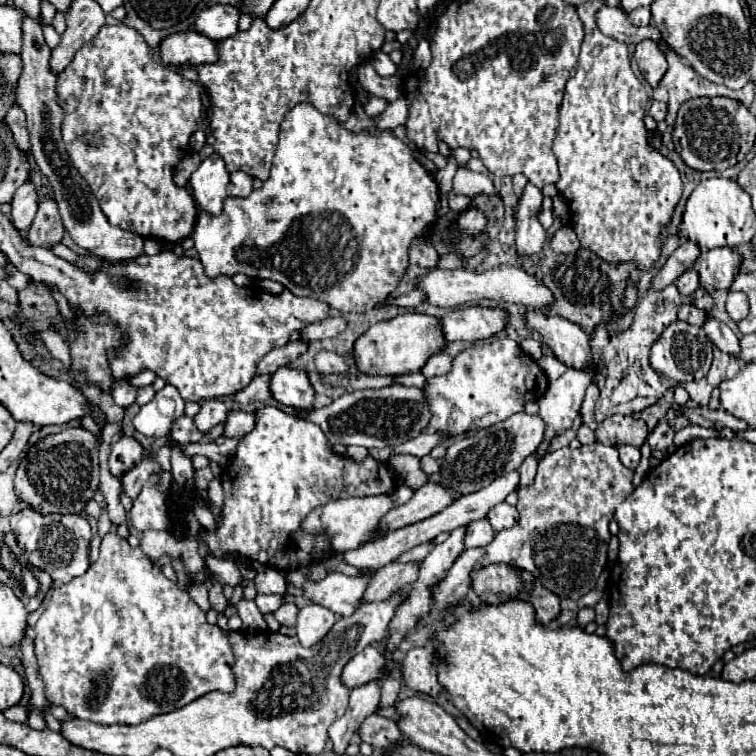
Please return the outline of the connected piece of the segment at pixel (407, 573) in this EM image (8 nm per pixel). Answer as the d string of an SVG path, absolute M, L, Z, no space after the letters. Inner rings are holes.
M392 562L386 568L378 570L366 588L366 594L362 596L360 604L366 602L382 602L386 598L390 598L394 592L410 586L414 580L418 578L418 564L410 562L410 564L400 564L400 562Z

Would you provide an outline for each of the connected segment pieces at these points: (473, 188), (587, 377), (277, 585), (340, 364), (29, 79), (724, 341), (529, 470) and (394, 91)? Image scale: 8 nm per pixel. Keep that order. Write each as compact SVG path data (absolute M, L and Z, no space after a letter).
M458 167L453 178L452 190L455 195L466 195L470 198L478 194L498 194L492 180L484 174L476 174L466 167Z
M590 366L582 370L568 368L558 380L550 382L546 394L538 400L538 416L544 420L544 440L536 450L538 458L544 458L548 454L550 442L566 432L572 426L574 418L580 414L584 392L592 382L592 376L594 372Z
M262 570L258 572L254 583L258 594L286 594L286 578L282 570Z
M320 350L316 356L314 356L314 362L316 362L316 368L320 372L326 372L326 374L342 374L348 370L346 362L336 354L336 352L330 352L330 350Z
M24 18L22 24L24 30L24 46L22 46L22 60L24 60L24 70L20 74L18 80L18 88L16 88L16 102L20 104L20 108L26 112L26 120L28 120L28 132L30 132L30 142L32 142L32 156L36 160L36 164L40 166L40 172L48 176L52 190L54 190L54 200L60 208L60 216L64 222L66 232L72 236L72 240L88 250L90 254L104 258L104 260L112 260L112 262L120 262L120 260L132 260L140 254L144 254L142 246L144 240L142 236L130 232L130 230L122 230L116 228L108 222L108 218L102 214L98 200L92 196L92 190L88 186L88 182L78 174L78 170L74 170L68 152L64 148L62 142L62 134L60 134L60 126L62 126L62 106L58 106L58 94L56 94L56 80L58 74L54 74L54 70L50 70L50 46L44 42L40 24L32 18Z
M708 318L706 324L702 326L702 330L706 332L706 336L708 336L722 352L726 352L726 354L730 354L730 356L738 356L740 340L738 340L738 336L736 336L726 324L722 324L722 322L716 320L716 318Z
M531 455L528 456L521 467L520 472L520 486L525 487L533 483L536 472L537 472L538 461Z
M364 62L358 66L358 82L364 90L368 90L372 96L382 96L388 102L394 102L400 96L398 88L404 88L404 82L398 76L380 76L372 68L370 62Z

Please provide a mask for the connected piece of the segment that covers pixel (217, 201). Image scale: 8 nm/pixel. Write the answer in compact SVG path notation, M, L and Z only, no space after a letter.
M218 154L208 156L190 178L194 200L202 210L214 216L220 214L222 202L228 196L226 194L228 182L230 182L230 174L224 166L224 160Z

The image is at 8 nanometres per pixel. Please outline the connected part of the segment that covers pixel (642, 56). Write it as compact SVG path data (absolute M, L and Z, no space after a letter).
M642 40L638 46L636 46L636 52L634 52L634 58L640 66L640 72L644 76L644 80L656 88L668 68L666 64L666 56L664 52L658 48L658 44L654 40Z

